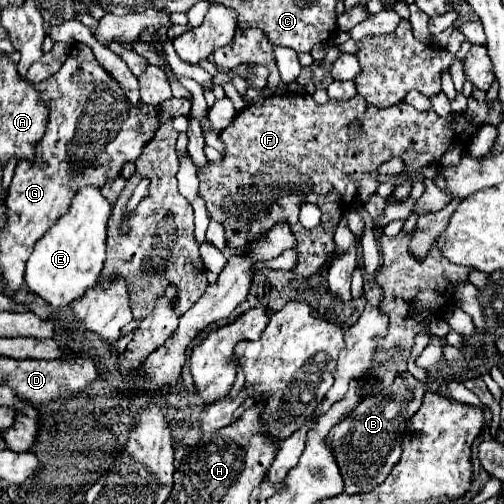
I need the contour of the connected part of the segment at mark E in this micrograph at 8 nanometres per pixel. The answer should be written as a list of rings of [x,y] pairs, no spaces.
[[[82,188],[68,210],[34,246],[34,252],[26,260],[24,282],[28,292],[40,296],[54,308],[68,306],[80,300],[90,288],[96,286],[96,278],[104,266],[106,258],[106,222],[110,218],[112,206],[100,194],[98,188]]]

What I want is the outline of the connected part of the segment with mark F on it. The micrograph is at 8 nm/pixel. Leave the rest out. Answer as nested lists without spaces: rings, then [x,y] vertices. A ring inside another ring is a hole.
[[[284,92],[284,94],[272,94],[264,100],[264,104],[248,104],[242,112],[234,116],[230,126],[220,132],[220,140],[224,142],[224,156],[218,164],[208,164],[204,170],[198,172],[198,194],[206,202],[206,210],[210,220],[220,222],[226,232],[226,246],[236,250],[238,254],[248,254],[248,246],[268,234],[272,226],[286,222],[296,236],[296,256],[298,262],[292,268],[294,274],[300,276],[312,276],[318,274],[320,268],[326,262],[326,256],[334,248],[334,228],[338,226],[340,218],[346,210],[352,208],[352,198],[356,196],[356,178],[364,172],[374,172],[380,164],[384,164],[388,158],[402,158],[406,166],[412,164],[414,168],[432,166],[456,166],[460,162],[462,152],[466,150],[468,142],[472,140],[474,132],[484,124],[490,122],[494,126],[500,124],[500,102],[496,100],[492,108],[488,108],[486,102],[476,102],[474,98],[468,98],[468,110],[464,112],[466,122],[458,126],[458,118],[452,114],[448,118],[436,116],[436,112],[418,112],[406,102],[400,102],[392,108],[376,108],[364,102],[362,96],[354,96],[346,102],[328,100],[324,106],[318,106],[310,94],[300,92]],[[352,122],[360,124],[360,132],[356,138],[348,136],[348,126]],[[312,202],[320,208],[322,218],[320,224],[314,230],[306,230],[298,220],[298,210],[302,204]]]

